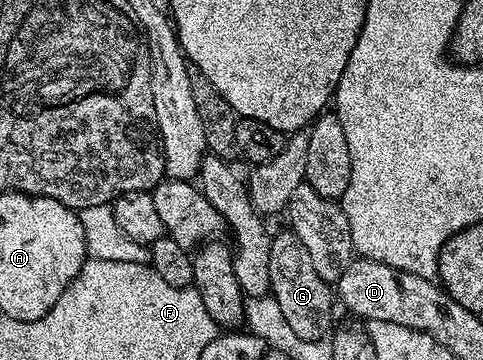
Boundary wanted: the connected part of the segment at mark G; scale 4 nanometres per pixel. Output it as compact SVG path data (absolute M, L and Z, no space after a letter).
M290 229L272 236L269 253L271 295L278 301L291 330L305 340L324 340L332 330L335 295L332 286L314 270L309 249Z

